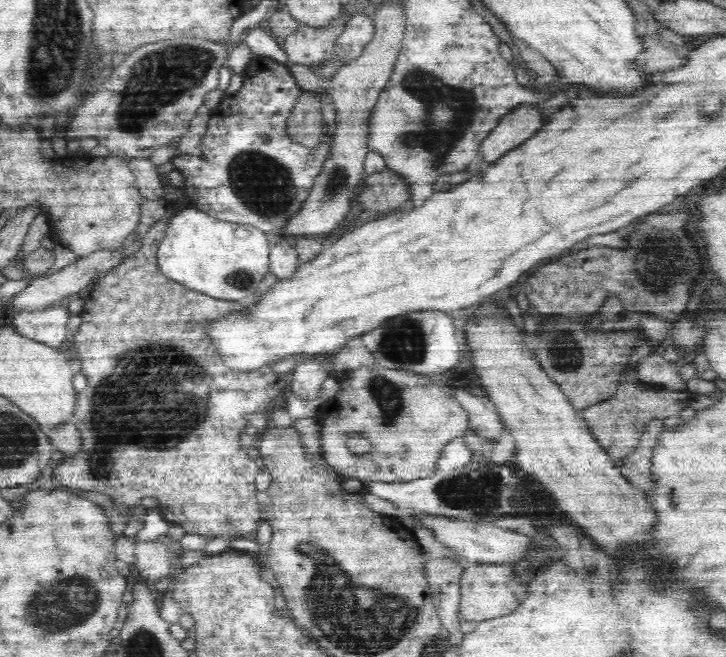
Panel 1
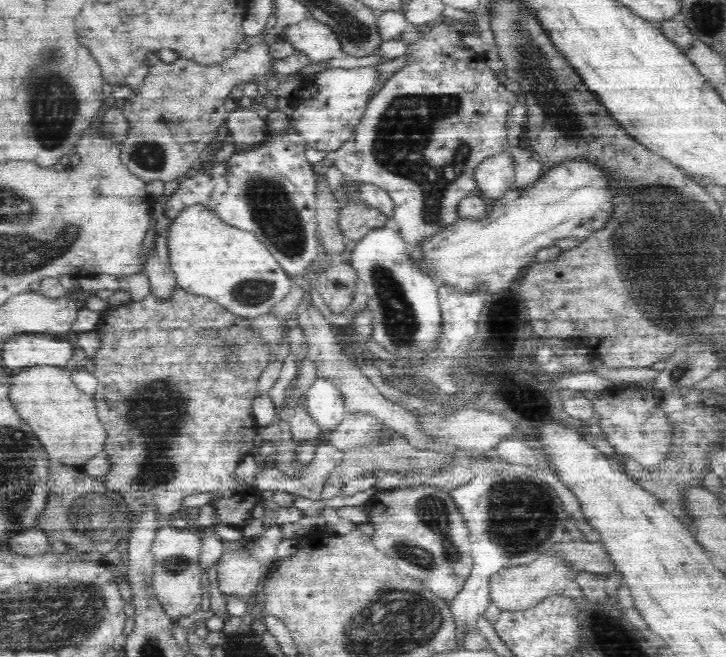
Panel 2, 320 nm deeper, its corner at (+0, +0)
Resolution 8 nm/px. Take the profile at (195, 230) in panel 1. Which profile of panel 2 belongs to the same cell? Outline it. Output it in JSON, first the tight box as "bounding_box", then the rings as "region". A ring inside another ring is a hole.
{"bounding_box":[168,205,292,317],"region":[[[202,205],[187,207],[172,222],[168,249],[178,287],[209,296],[238,316],[263,317],[292,290],[291,276],[254,233],[228,226]]]}

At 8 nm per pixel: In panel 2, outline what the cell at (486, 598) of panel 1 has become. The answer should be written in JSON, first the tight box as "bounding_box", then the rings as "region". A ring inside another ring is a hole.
{"bounding_box":[488,554,573,612],"region":[[[542,554],[536,560],[528,564],[516,564],[508,566],[502,570],[496,570],[488,578],[488,596],[489,602],[494,604],[500,612],[522,612],[534,608],[544,599],[558,595],[566,586],[568,574],[573,571],[566,563],[562,563],[558,557]]]}

